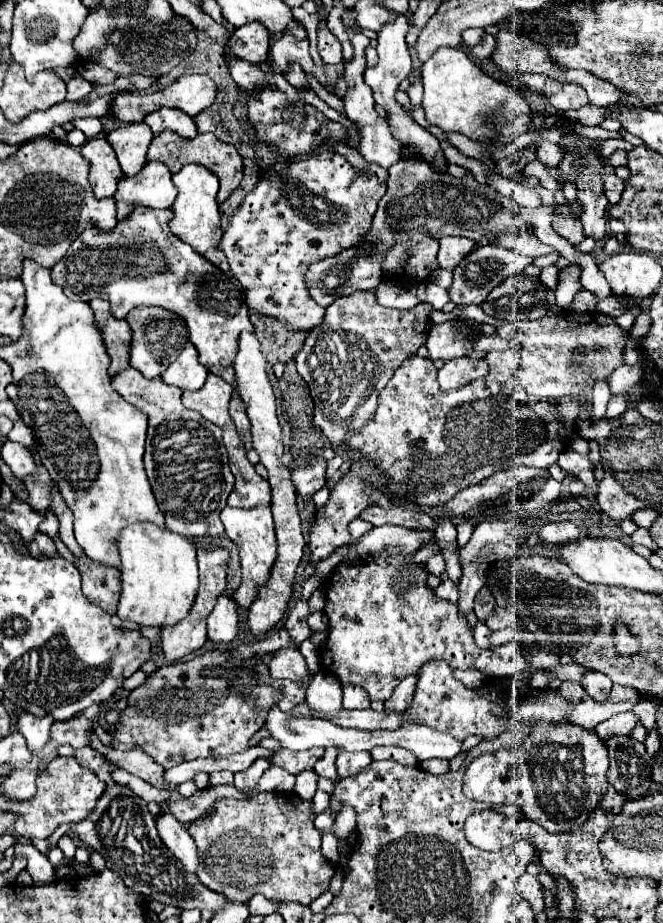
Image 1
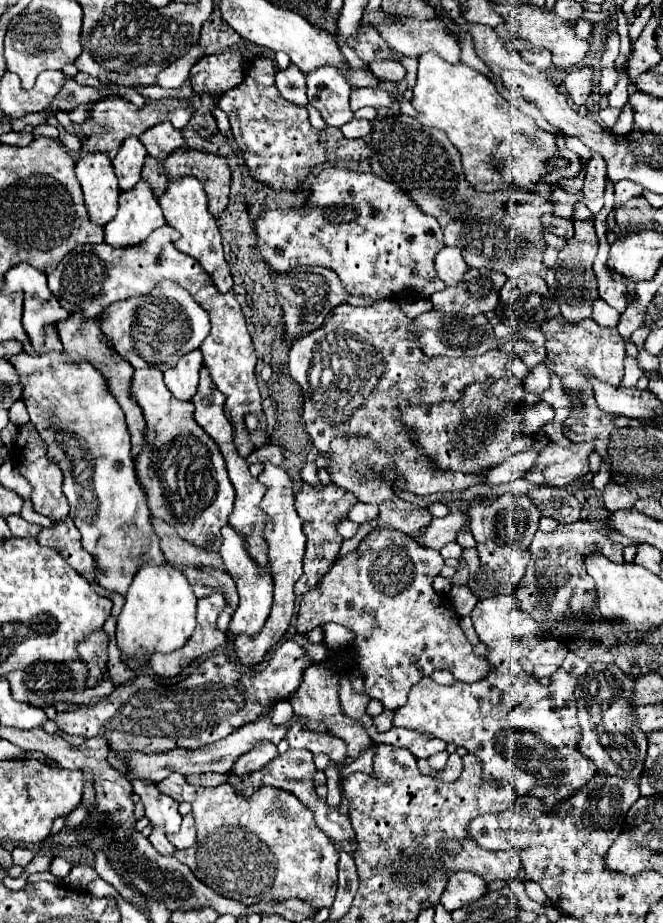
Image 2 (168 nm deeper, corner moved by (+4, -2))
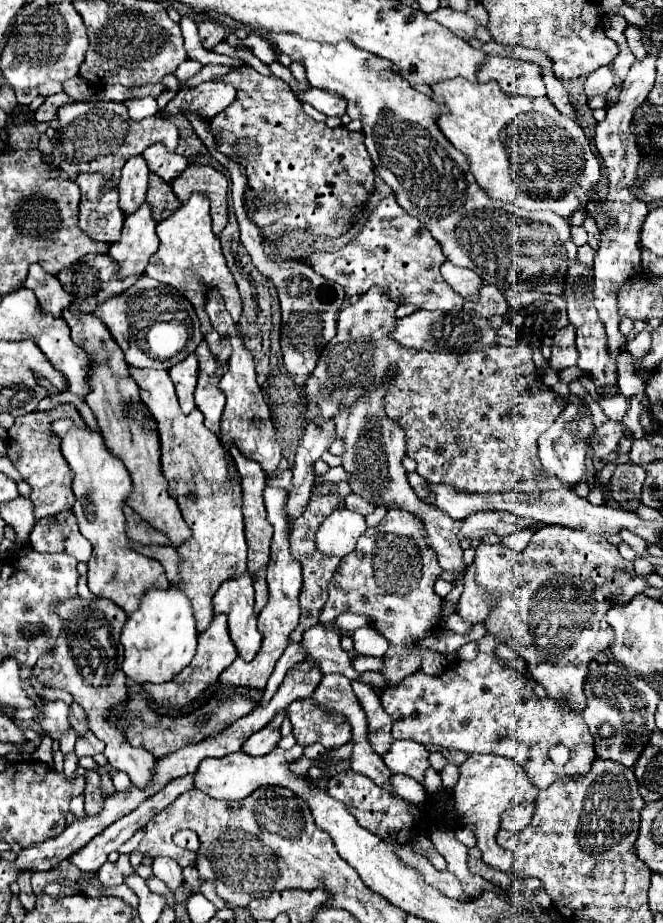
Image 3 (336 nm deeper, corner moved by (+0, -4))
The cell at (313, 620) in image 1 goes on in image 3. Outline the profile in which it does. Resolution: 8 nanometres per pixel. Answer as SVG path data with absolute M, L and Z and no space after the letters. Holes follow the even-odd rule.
M362 626L356 632L352 632L352 640L356 638L356 650L360 654L370 656L384 656L388 650L388 640L376 632L372 626Z

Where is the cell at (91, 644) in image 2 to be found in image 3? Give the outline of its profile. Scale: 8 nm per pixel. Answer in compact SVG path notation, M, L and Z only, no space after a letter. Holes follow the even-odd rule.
M80 596L58 604L56 612L64 620L64 630L58 638L56 648L52 654L42 656L34 666L34 676L40 684L50 688L60 688L72 694L74 702L78 702L86 716L90 730L104 740L106 750L104 756L108 758L110 766L122 770L130 776L136 788L148 788L152 784L152 766L156 766L156 758L148 754L144 748L134 748L126 742L122 730L116 726L108 726L104 720L108 708L112 704L124 702L128 694L126 674L122 672L122 644L120 644L120 630L126 622L126 612L120 610L112 600L82 600Z

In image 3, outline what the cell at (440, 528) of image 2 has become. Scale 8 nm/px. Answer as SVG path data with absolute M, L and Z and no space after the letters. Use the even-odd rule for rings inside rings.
M480 512L480 514L472 514L472 518L464 518L462 528L458 532L458 540L462 538L476 540L488 534L510 536L514 532L520 532L526 524L536 524L536 520L520 518L508 512ZM516 524L518 524L518 530L516 530Z

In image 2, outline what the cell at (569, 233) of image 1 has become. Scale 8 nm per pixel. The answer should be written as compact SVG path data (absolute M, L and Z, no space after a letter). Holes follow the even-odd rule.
M548 214L542 218L544 226L548 230L552 230L556 236L562 236L562 238L572 238L574 236L574 224L572 220L564 220L560 216L554 216L554 214Z

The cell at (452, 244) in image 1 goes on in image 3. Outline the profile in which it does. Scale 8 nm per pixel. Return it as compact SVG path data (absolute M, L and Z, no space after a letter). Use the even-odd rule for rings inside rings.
M446 260L440 268L444 280L464 298L464 300L478 300L478 288L482 286L480 276L470 268L454 266L450 260Z

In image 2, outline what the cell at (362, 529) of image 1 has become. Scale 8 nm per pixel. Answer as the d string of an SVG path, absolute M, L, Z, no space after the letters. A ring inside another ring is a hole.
M342 518L342 520L336 522L336 530L338 530L338 534L340 534L344 540L348 540L348 538L352 538L352 536L358 532L358 524L352 522L352 520L348 520L348 518Z

